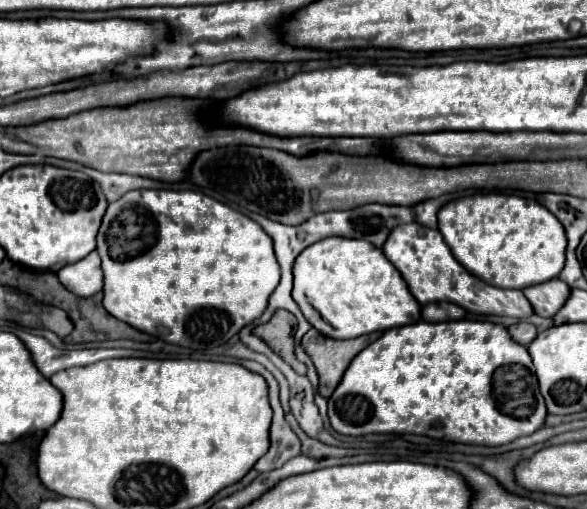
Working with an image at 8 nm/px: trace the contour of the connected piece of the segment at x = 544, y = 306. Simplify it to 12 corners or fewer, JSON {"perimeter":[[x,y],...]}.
{"perimeter":[[561,279],[523,289],[535,315],[553,317],[569,299]]}

